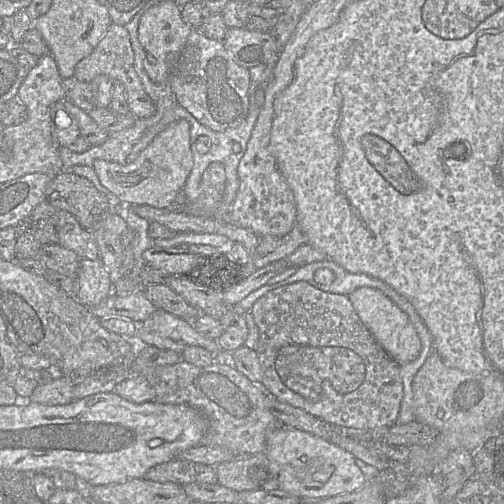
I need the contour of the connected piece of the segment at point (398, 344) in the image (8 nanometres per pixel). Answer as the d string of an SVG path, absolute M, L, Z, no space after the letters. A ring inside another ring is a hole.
M364 286L354 290L348 297L362 323L398 365L409 363L419 356L422 345L415 327L388 296L376 288Z

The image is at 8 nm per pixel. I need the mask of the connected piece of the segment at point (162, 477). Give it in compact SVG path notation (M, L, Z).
M174 458L152 467L143 478L154 482L172 482L184 486L195 482L196 464L199 463Z

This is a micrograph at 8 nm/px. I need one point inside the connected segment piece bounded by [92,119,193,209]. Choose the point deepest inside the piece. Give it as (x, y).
(155, 177)

